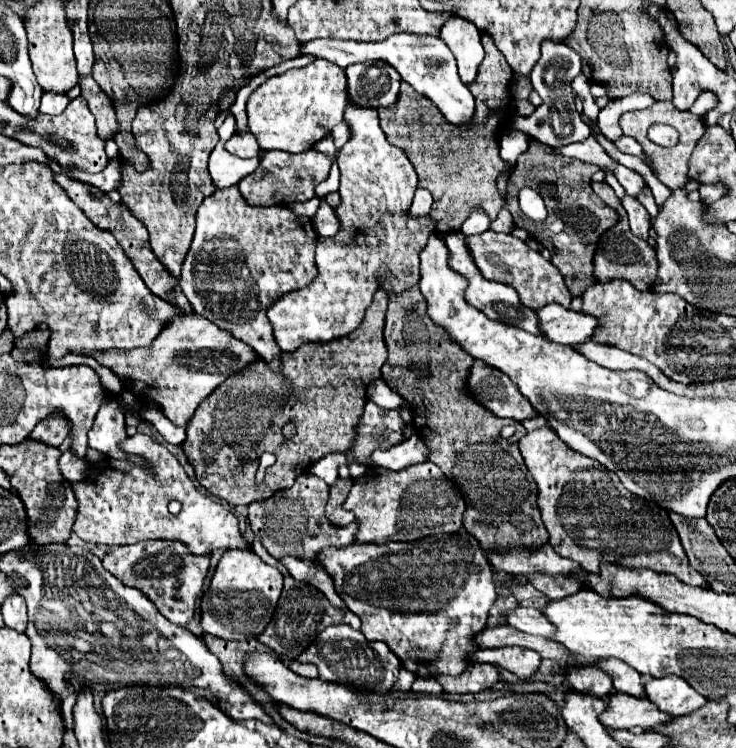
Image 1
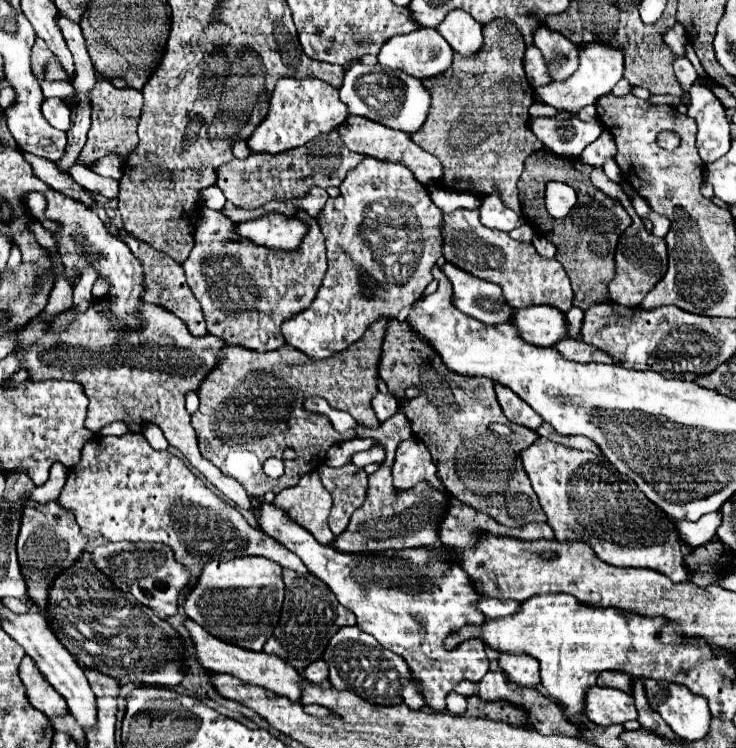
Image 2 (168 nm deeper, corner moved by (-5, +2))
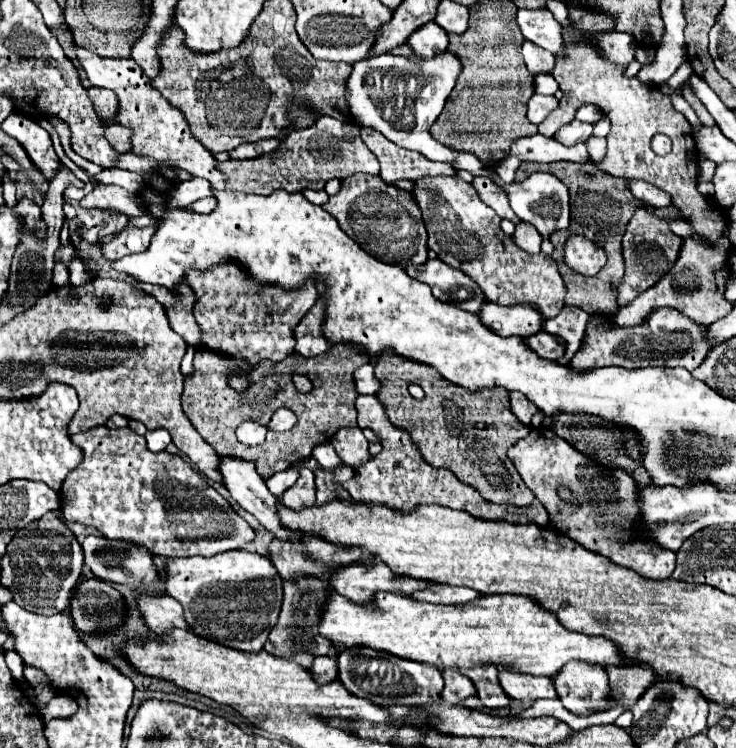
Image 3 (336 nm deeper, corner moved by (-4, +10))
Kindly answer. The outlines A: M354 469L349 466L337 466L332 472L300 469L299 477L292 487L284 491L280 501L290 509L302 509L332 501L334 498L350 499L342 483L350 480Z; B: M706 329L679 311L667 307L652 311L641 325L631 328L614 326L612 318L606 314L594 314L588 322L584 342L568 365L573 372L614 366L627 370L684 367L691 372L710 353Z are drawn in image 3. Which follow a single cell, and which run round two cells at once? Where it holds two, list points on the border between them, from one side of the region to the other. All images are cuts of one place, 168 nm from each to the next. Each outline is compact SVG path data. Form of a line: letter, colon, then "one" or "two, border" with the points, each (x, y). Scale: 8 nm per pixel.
A: two, border (314, 471), (315, 487), (316, 503)
B: one

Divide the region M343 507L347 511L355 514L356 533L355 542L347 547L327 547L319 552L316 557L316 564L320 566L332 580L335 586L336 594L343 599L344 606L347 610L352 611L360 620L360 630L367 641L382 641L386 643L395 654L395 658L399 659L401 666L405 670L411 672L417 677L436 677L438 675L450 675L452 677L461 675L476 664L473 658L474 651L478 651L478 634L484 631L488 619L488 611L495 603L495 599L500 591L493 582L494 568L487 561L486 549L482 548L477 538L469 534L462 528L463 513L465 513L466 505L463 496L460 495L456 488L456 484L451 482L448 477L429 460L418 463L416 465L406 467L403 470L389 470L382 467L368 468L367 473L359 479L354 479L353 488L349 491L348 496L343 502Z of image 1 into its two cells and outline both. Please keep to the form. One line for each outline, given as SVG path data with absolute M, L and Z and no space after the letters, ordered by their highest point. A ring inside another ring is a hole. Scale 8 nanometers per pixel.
M429 460L400 471L369 467L363 477L354 479L343 507L355 514L355 542L377 545L391 541L415 542L430 535L457 533L462 528L466 509L456 484Z
M461 528L457 533L430 535L427 538L418 539L415 542L391 541L383 545L353 542L352 545L347 545L347 547L327 547L319 552L315 563L327 572L327 575L331 578L335 586L336 594L343 599L345 608L359 617L360 630L367 641L382 641L382 643L386 643L389 649L395 654L395 658L399 659L399 662L401 662L401 666L405 667L405 670L411 672L416 678L438 678L438 675L450 675L454 677L464 674L470 666L476 664L473 654L474 651L478 651L480 648L477 640L478 634L480 631L485 630L488 611L490 611L490 607L493 606L496 601L495 599L497 599L500 593L493 582L494 568L491 568L491 564L488 563L485 551L486 549L481 547L477 538L469 534L466 529Z

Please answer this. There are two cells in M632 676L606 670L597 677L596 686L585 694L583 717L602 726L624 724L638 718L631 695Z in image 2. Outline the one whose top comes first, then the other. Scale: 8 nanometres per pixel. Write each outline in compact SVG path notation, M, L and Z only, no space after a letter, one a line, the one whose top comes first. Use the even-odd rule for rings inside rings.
M606 670L597 677L596 686L618 689L631 694L632 676L627 673Z
M592 686L585 694L583 717L586 721L610 726L636 720L638 715L631 694L602 686Z

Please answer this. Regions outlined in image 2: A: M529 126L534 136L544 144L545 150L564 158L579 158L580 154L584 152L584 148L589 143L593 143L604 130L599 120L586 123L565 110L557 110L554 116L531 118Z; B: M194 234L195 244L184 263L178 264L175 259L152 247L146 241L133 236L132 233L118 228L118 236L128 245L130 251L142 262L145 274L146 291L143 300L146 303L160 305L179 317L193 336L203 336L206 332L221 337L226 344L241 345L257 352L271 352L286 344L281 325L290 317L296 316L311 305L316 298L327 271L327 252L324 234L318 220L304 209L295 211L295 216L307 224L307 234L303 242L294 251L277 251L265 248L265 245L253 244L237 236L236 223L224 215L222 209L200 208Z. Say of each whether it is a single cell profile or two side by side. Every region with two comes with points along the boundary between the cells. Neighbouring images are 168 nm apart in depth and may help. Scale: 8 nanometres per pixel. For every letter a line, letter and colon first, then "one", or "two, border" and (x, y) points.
A: one
B: two, border (181, 264), (180, 266), (188, 287), (200, 305), (200, 311), (203, 314), (207, 331)

